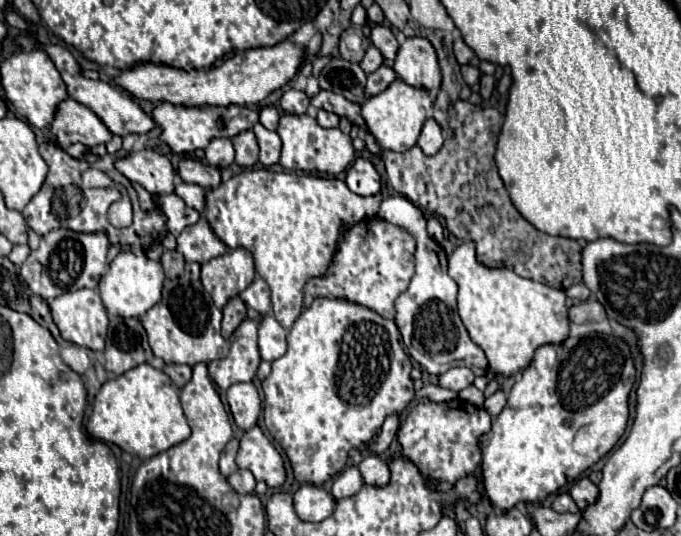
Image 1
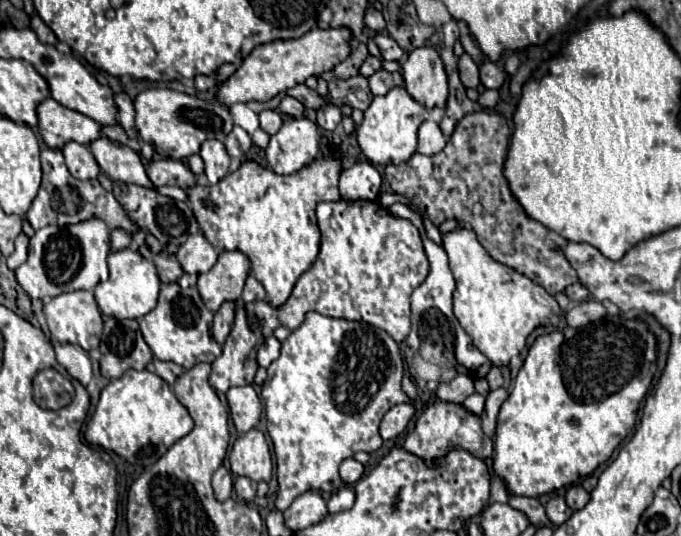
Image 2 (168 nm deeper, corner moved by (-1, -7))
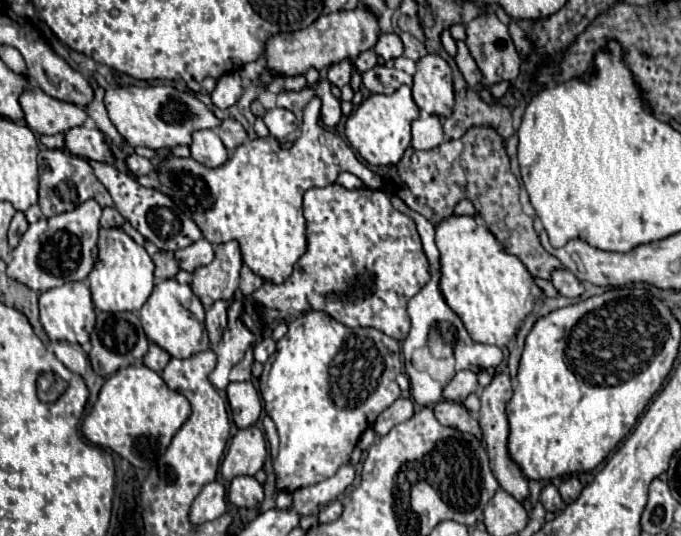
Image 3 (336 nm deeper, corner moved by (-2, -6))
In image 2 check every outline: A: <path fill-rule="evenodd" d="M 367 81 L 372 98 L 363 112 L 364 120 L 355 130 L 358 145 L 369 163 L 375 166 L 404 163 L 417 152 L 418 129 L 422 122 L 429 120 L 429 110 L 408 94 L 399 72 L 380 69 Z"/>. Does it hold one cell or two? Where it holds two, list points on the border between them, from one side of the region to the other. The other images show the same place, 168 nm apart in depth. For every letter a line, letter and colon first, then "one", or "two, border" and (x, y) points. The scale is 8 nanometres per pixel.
A: two, border (402, 86), (396, 85), (385, 94), (372, 97)

